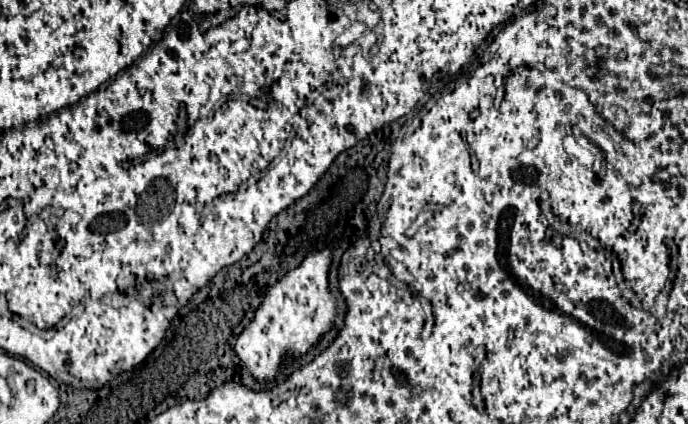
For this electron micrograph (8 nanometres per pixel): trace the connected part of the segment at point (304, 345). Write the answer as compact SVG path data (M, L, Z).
M332 248L306 256L298 268L290 270L274 286L268 288L266 300L262 308L254 314L250 328L244 328L244 332L238 336L234 350L256 380L262 380L262 382L274 380L276 370L280 366L280 358L284 354L300 356L308 352L308 348L316 344L316 340L322 336L316 332L330 330L334 322L334 312L336 312L334 300L328 296L330 260L332 260Z

